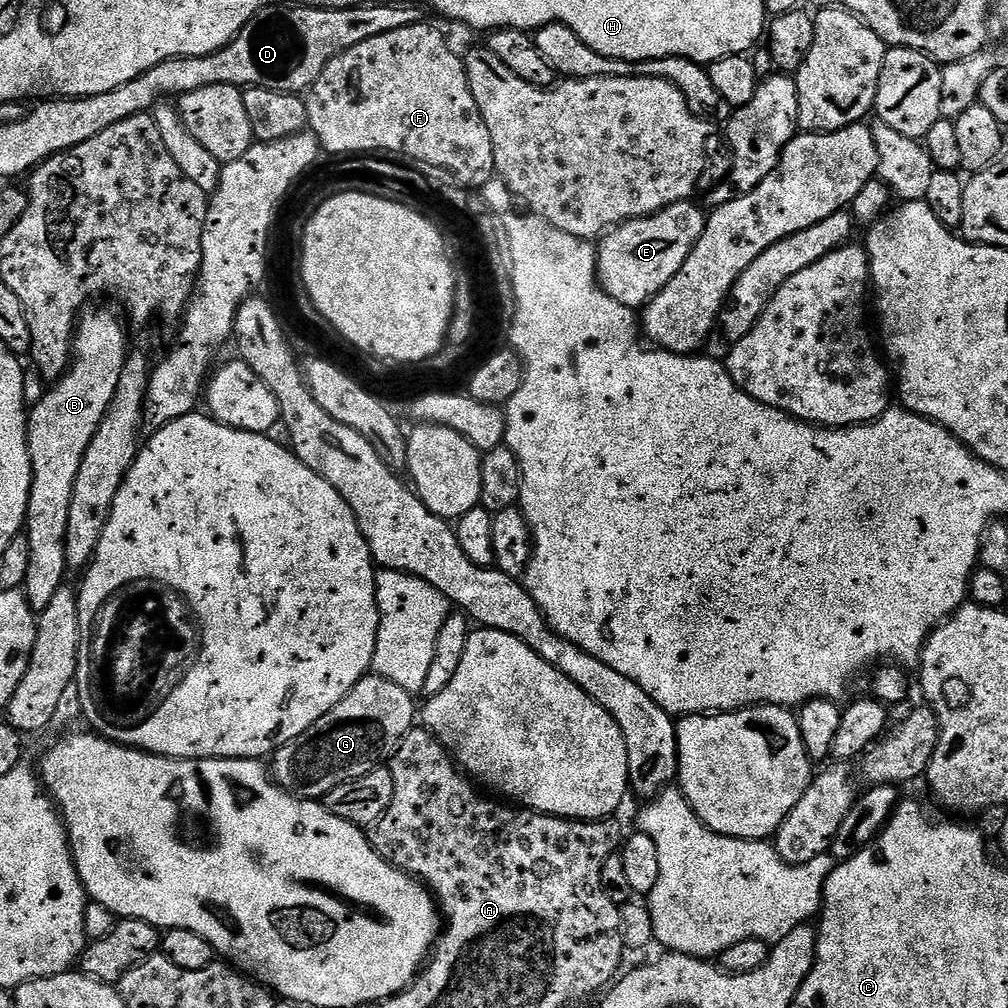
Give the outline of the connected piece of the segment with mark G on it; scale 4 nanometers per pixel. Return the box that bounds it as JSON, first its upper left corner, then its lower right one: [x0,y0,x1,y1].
[270,674,418,801]

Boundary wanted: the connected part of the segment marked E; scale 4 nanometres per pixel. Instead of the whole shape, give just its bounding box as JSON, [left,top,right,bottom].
[596,200,705,309]

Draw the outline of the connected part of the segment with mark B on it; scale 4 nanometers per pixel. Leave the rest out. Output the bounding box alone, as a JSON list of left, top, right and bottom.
[22,308,129,614]

